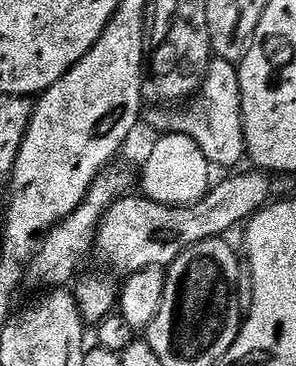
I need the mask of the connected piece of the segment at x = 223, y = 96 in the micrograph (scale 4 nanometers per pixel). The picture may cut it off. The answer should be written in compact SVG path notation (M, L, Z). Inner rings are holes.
M213 57L211 61L209 61L207 71L201 81L199 90L196 91L195 95L189 97L187 101L183 103L184 111L181 114L171 114L170 111L164 110L168 108L152 108L152 111L147 111L146 114L146 122L148 118L148 122L153 126L154 129L160 130L156 132L167 132L169 134L185 134L186 136L190 136L190 140L194 140L198 144L198 148L202 148L202 152L206 156L206 160L213 167L216 166L236 166L240 161L245 161L246 158L246 140L244 139L244 125L242 124L242 96L240 95L240 71L237 69L233 63L228 62L226 59L220 59L218 57Z

